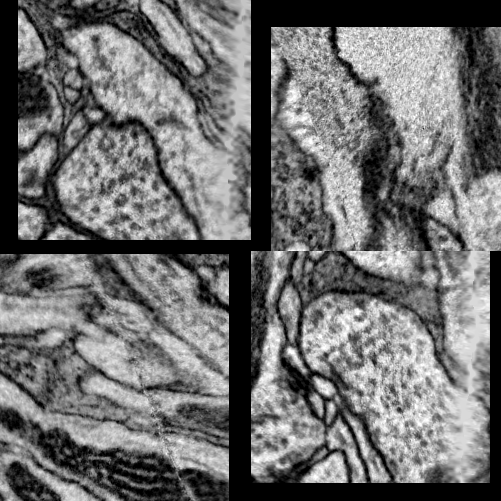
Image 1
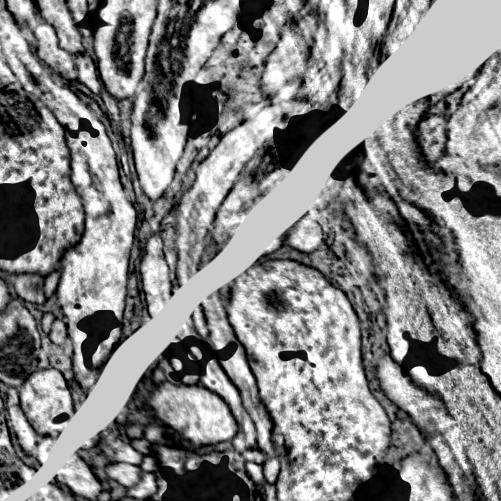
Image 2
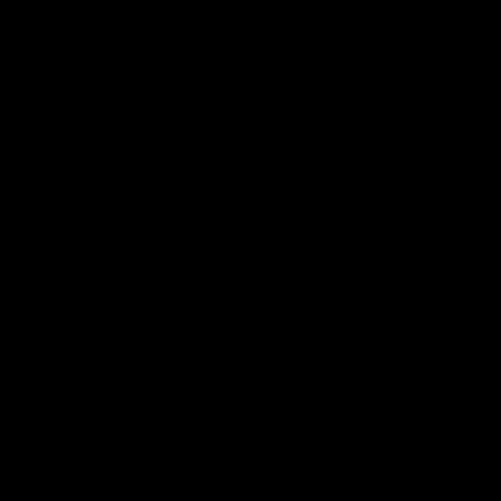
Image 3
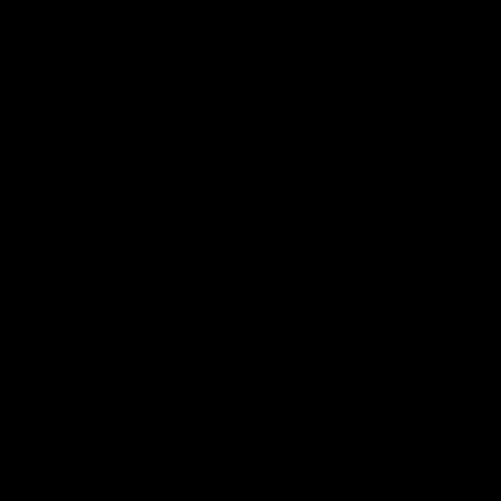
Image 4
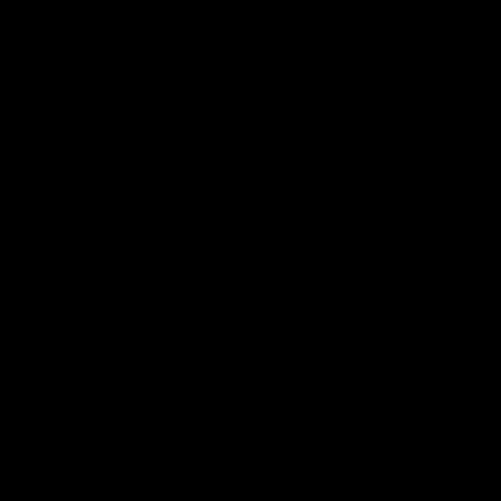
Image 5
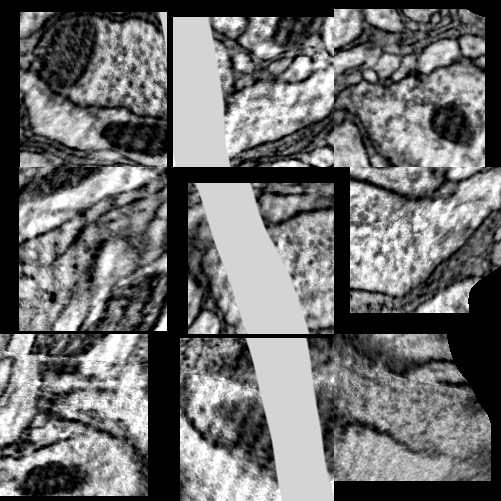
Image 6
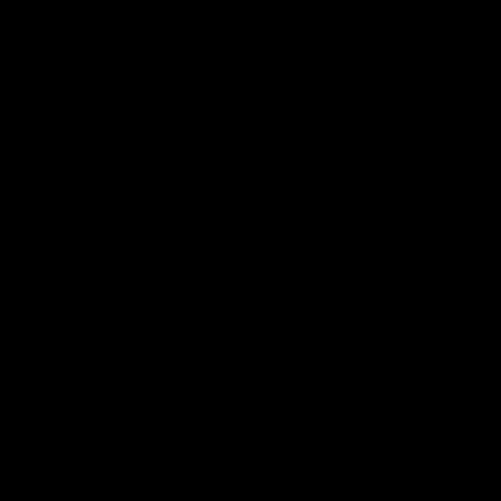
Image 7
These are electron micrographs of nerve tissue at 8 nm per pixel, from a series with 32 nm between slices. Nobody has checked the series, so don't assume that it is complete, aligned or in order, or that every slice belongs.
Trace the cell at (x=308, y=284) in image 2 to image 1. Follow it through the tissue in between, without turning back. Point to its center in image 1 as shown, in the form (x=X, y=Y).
(x=381, y=365)

